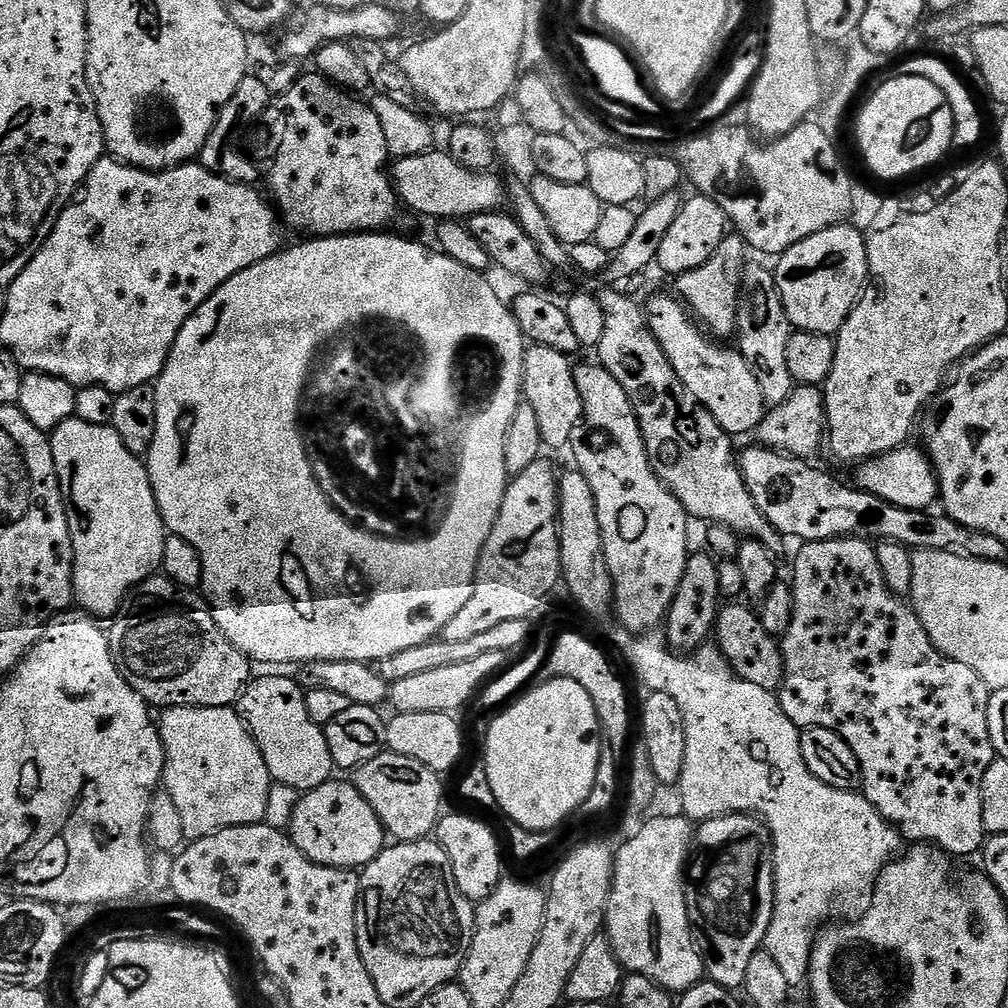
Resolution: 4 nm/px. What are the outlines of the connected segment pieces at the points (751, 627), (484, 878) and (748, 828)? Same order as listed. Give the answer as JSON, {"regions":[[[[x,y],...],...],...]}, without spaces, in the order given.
{"regions":[[[[732,602],[729,604],[732,604],[729,606],[729,608],[727,608],[727,606],[721,607],[716,617],[716,622],[714,625],[715,643],[718,645],[720,651],[724,653],[724,656],[727,657],[728,664],[731,665],[734,671],[736,671],[736,673],[738,673],[738,675],[741,676],[746,682],[754,682],[754,686],[762,686],[762,690],[766,690],[767,692],[776,692],[777,689],[779,689],[784,682],[784,653],[782,651],[781,645],[778,643],[777,637],[772,636],[764,629],[759,615],[757,615],[757,613],[753,611],[753,609],[751,612],[750,609],[743,608],[743,606],[740,605],[740,602]]],[[[441,815],[434,839],[442,846],[450,862],[450,870],[454,874],[454,882],[458,890],[466,899],[479,902],[490,898],[490,894],[496,892],[496,887],[500,885],[505,872],[504,860],[500,857],[499,838],[484,825],[487,823],[483,819],[473,816]]],[[[750,814],[720,816],[703,821],[694,832],[694,855],[686,872],[684,897],[688,918],[697,933],[708,936],[708,952],[703,953],[707,979],[719,988],[743,989],[746,966],[750,958],[764,947],[766,930],[770,930],[770,918],[774,914],[774,870],[770,836],[763,823]]]]}

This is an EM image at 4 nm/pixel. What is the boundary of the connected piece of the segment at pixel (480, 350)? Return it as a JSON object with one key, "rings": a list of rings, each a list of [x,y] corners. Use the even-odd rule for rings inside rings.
{"rings":[[[349,234],[347,236],[322,236],[319,238],[308,238],[305,244],[296,244],[293,248],[285,247],[276,253],[275,256],[266,258],[230,278],[223,286],[216,291],[193,316],[185,322],[174,346],[168,355],[166,366],[160,377],[154,381],[156,390],[156,429],[154,430],[154,442],[150,446],[146,457],[148,477],[154,490],[156,505],[160,511],[160,517],[164,519],[165,529],[171,535],[180,536],[194,550],[198,550],[202,562],[202,582],[200,588],[205,600],[208,601],[216,621],[220,623],[220,629],[231,638],[237,648],[244,651],[245,656],[253,661],[269,660],[272,664],[296,664],[303,665],[310,660],[363,660],[365,662],[379,662],[385,660],[390,654],[398,654],[398,650],[410,650],[410,646],[426,644],[429,640],[439,637],[444,627],[456,617],[458,610],[466,606],[466,602],[472,593],[472,583],[476,580],[476,567],[480,561],[480,551],[484,549],[486,538],[490,538],[490,530],[498,518],[498,510],[502,506],[502,498],[506,494],[510,483],[510,474],[506,470],[506,434],[518,406],[522,403],[522,387],[524,384],[524,349],[526,337],[520,331],[516,317],[507,303],[500,301],[500,296],[484,281],[481,273],[470,270],[439,250],[428,253],[420,244],[412,240],[403,240],[400,236],[388,236],[392,234]],[[408,334],[414,334],[414,338],[420,336],[422,346],[428,351],[428,368],[425,377],[421,381],[428,388],[428,400],[424,401],[421,408],[417,410],[416,417],[412,420],[412,428],[416,434],[408,434],[408,410],[391,400],[394,388],[384,384],[379,388],[372,380],[361,376],[364,368],[360,363],[364,356],[386,356],[398,357],[403,353],[403,338]],[[417,448],[416,456],[411,456],[408,451]]]}

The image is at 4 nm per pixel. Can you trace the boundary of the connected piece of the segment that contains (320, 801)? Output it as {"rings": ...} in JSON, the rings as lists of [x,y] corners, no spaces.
{"rings":[[[339,778],[301,795],[293,812],[290,835],[307,860],[327,868],[362,870],[370,861],[378,859],[386,847],[386,833],[370,802],[362,798],[355,783],[347,784]]]}

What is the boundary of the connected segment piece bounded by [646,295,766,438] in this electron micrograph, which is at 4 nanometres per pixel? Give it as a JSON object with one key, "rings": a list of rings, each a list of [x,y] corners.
{"rings":[[[675,295],[672,296],[649,298],[648,308],[646,304],[646,327],[659,342],[685,392],[717,420],[729,437],[737,438],[743,432],[755,429],[766,411],[766,392],[757,373],[735,347],[719,348],[711,344],[716,342],[701,331],[689,309]]]}

